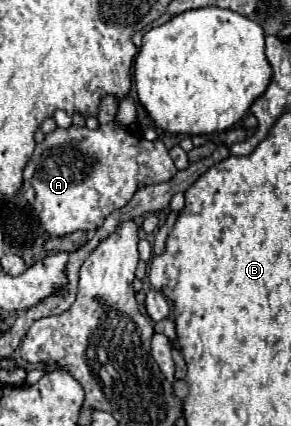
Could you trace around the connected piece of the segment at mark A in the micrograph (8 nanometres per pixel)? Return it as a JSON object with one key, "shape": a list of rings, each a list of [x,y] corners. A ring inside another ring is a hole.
{"shape":[[[105,95],[99,103],[97,129],[57,127],[45,135],[43,143],[35,145],[23,169],[23,189],[49,235],[63,237],[75,231],[97,231],[109,213],[127,205],[139,185],[169,181],[177,173],[167,147],[161,141],[145,141],[131,135],[125,125],[115,121],[117,109],[119,99]]]}

